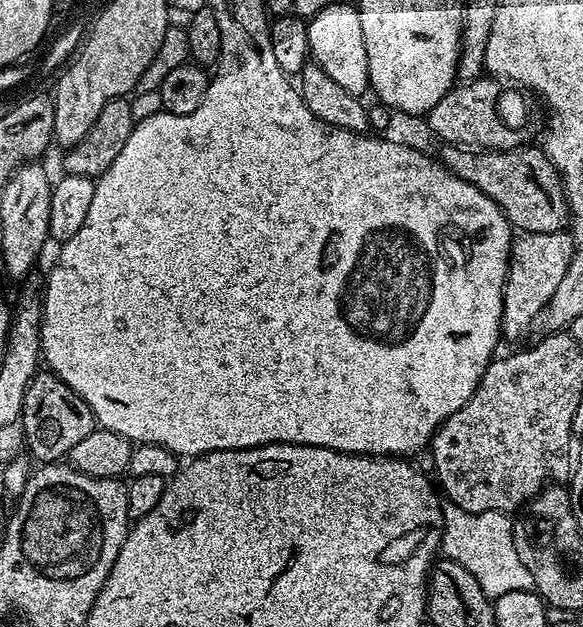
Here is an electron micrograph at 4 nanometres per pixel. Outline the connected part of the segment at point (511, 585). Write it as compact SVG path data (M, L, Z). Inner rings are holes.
M449 501L442 505L441 513L444 518L444 530L441 532L444 557L466 568L489 598L511 593L512 590L527 592L534 589L534 578L515 549L513 520L506 513L469 512Z

